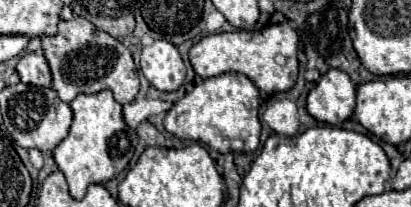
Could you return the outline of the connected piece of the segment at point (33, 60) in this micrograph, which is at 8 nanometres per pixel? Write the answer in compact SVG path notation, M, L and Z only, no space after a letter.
M42 53L22 55L16 65L16 71L18 71L18 77L22 83L36 85L36 87L50 87L50 83L52 83L50 67Z

